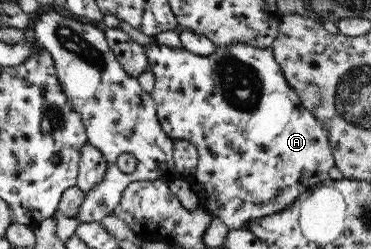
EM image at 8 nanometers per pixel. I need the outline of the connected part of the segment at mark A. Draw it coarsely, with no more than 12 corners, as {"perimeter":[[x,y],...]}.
{"perimeter":[[146,46],[163,131],[229,230],[327,181],[272,48]]}

